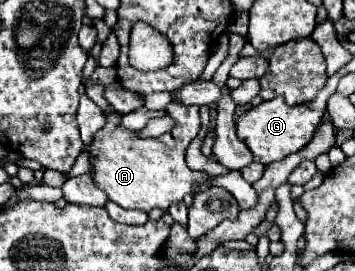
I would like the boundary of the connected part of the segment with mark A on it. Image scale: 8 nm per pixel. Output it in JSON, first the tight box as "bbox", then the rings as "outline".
{"bbox":[87,103,209,213],"outline":[[[169,103],[165,107],[165,113],[175,121],[171,131],[161,137],[139,137],[137,131],[125,129],[121,125],[123,115],[109,107],[103,111],[107,123],[87,145],[95,185],[123,209],[141,209],[145,213],[155,207],[169,209],[171,203],[183,201],[183,197],[191,193],[191,185],[195,185],[195,181],[207,181],[209,177],[207,173],[191,171],[185,163],[185,151],[201,129],[199,107]]]}

